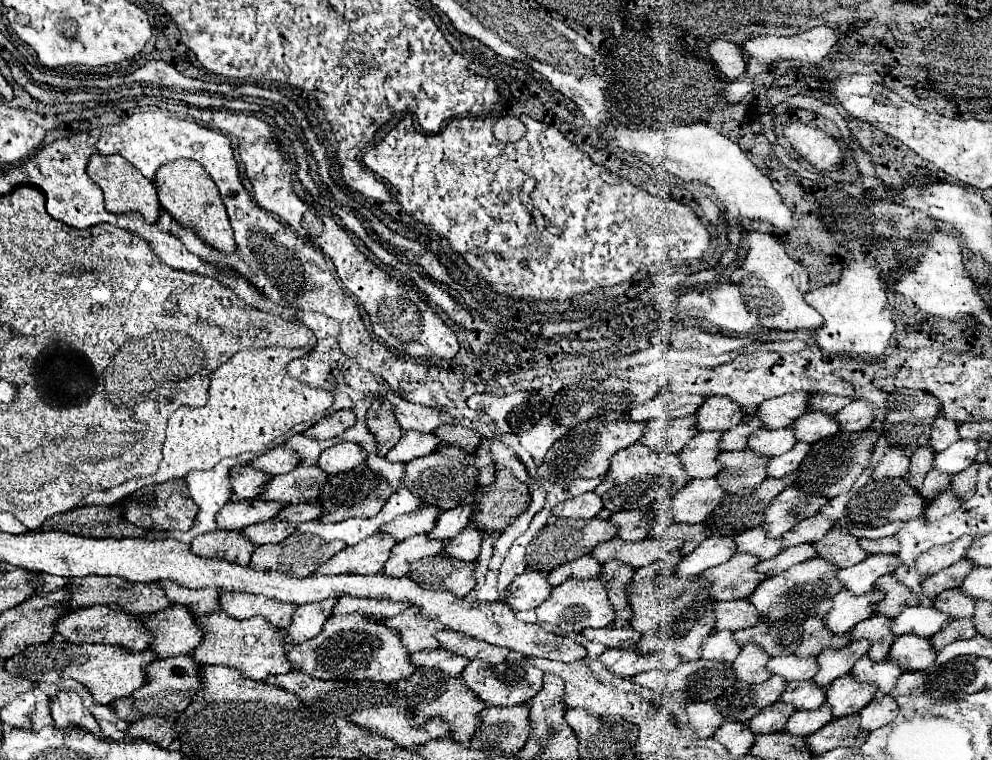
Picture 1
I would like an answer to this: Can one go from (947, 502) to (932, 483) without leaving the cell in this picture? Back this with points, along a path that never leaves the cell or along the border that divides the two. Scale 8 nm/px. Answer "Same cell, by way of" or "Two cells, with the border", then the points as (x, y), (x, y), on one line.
Two cells, with the border (925, 505), (928, 505), (937, 495), (939, 495), (939, 493), (945, 492), (949, 489)

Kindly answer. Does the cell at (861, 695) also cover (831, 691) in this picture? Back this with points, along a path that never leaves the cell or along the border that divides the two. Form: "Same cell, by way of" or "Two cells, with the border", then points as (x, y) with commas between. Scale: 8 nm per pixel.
Same cell, by way of (846, 692)

